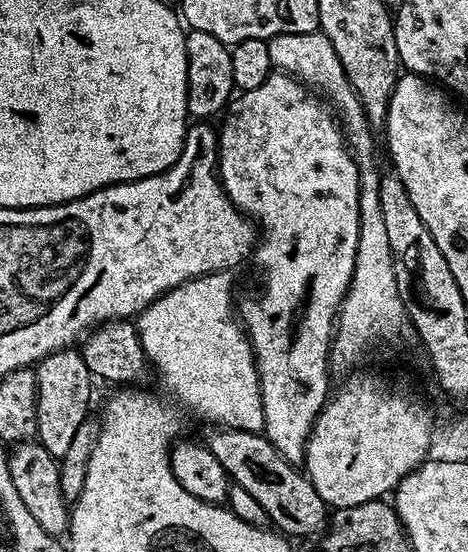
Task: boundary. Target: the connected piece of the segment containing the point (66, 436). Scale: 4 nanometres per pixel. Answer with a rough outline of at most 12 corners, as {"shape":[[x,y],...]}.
{"shape":[[65,347],[35,366],[36,435],[66,455],[94,378]]}

